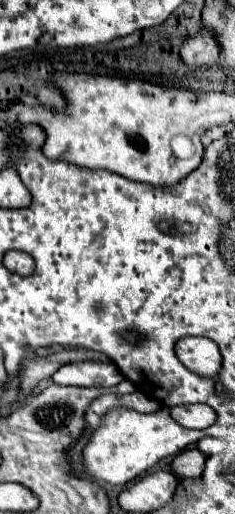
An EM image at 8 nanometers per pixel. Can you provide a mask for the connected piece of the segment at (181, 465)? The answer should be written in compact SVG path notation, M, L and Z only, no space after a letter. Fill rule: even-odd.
M191 448L191 450L185 450L185 452L181 452L179 456L175 456L175 460L173 460L173 470L175 470L177 476L197 478L197 476L203 474L205 460L207 460L207 456L205 456L201 450Z

